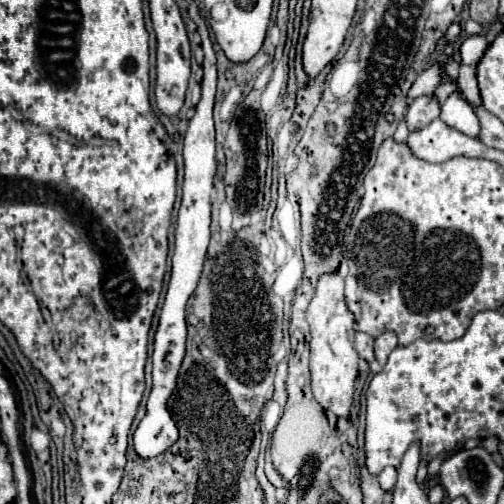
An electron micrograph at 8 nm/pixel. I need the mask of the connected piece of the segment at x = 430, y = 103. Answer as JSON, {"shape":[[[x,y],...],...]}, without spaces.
{"shape":[[[420,96],[410,102],[406,112],[408,130],[420,130],[440,116],[440,102],[436,96]]]}

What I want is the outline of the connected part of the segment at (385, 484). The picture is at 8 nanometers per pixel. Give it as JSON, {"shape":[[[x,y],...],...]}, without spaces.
{"shape":[[[386,466],[386,470],[382,470],[382,474],[378,474],[378,480],[380,480],[380,486],[384,490],[392,490],[394,484],[396,484],[396,468],[394,466]]]}

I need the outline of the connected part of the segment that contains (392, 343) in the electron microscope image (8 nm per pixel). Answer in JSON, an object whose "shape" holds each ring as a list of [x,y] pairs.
{"shape":[[[386,332],[386,334],[380,334],[376,338],[376,346],[374,346],[374,354],[376,354],[376,360],[384,366],[386,364],[386,358],[388,354],[398,346],[398,338],[394,332]]]}

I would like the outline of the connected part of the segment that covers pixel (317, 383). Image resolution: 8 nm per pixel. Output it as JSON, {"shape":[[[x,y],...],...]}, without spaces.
{"shape":[[[324,274],[306,310],[310,324],[310,390],[318,404],[338,418],[350,418],[354,382],[358,378],[358,352],[354,350],[354,314],[344,300],[344,280],[340,274]]]}

